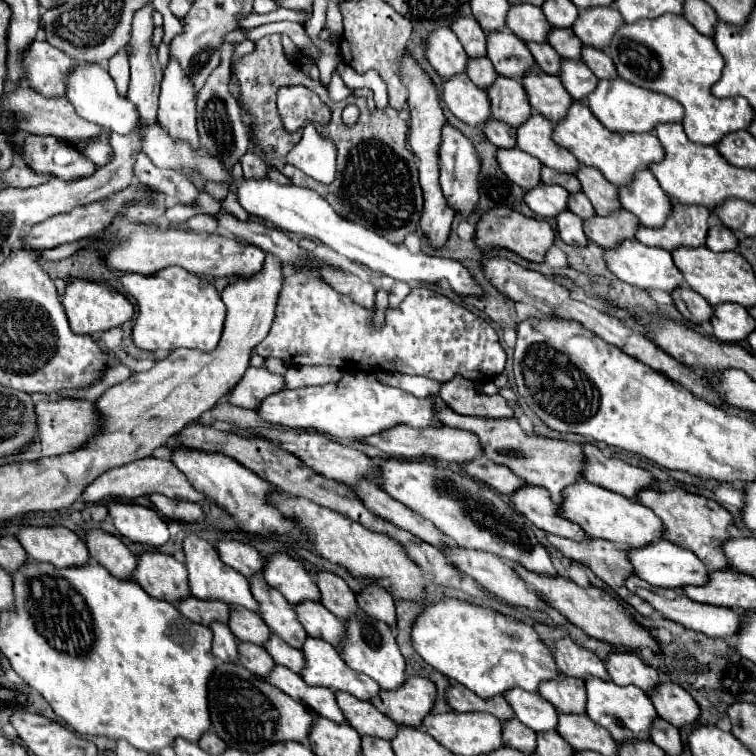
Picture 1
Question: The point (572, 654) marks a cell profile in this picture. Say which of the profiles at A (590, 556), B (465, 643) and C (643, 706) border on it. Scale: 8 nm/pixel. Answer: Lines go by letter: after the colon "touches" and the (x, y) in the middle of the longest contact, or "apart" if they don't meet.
A: apart
B: touches (555, 661)
C: touches (596, 676)

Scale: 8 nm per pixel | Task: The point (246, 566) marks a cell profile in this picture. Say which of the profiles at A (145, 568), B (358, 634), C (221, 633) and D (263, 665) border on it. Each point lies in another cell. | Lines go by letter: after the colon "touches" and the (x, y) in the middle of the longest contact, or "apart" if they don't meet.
A: apart
B: apart
C: apart
D: apart

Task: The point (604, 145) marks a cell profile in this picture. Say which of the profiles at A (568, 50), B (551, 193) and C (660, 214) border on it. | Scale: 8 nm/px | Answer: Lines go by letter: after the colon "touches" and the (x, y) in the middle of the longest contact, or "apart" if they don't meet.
A: apart
B: apart
C: touches (633, 177)

